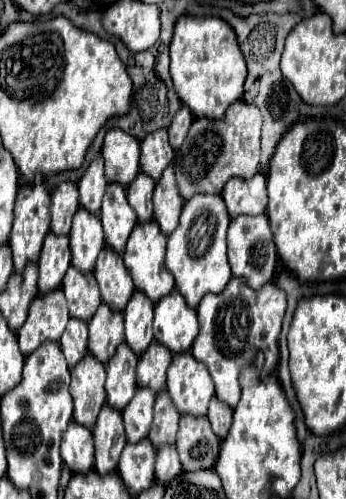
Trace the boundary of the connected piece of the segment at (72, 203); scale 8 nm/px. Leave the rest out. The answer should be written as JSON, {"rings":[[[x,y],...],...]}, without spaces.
{"rings":[[[62,182],[52,192],[52,232],[68,234],[72,226],[72,216],[80,208],[78,186],[74,182]]]}

